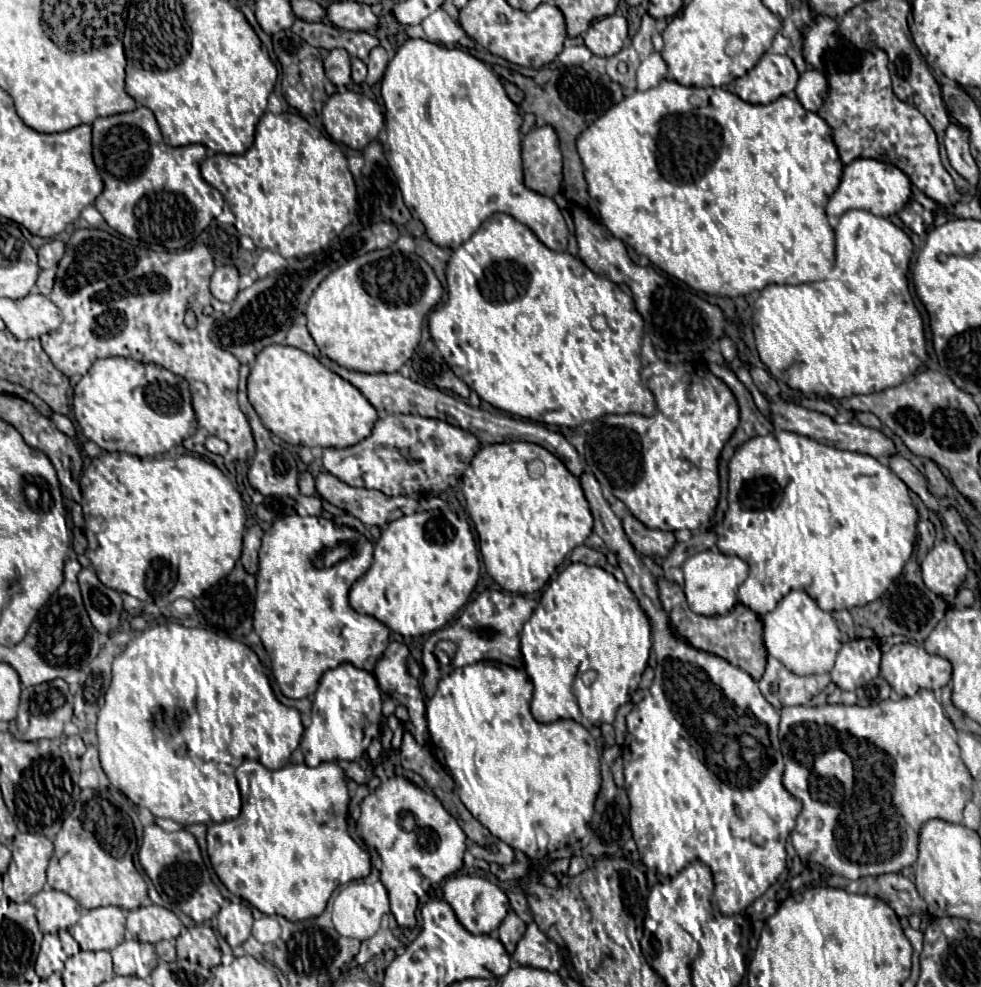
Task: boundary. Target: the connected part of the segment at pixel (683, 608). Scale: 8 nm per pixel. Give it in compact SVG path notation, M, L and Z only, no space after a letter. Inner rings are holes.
M656 579L656 583L660 589L660 601L662 601L666 613L670 615L670 625L674 627L674 631L680 637L684 637L696 649L724 657L732 665L750 673L750 677L756 681L762 677L762 673L766 669L768 653L766 653L764 641L762 641L762 619L752 609L748 609L744 605L736 605L728 615L716 615L716 617L696 615L688 609L684 591L680 585L676 585L676 583L668 585L666 579Z

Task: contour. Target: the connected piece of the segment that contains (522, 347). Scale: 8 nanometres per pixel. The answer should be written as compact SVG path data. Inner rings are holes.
M494 213L490 219L482 223L482 227L464 243L460 245L446 267L448 277L448 301L432 311L428 319L428 327L434 339L434 345L440 349L442 357L450 365L456 377L460 377L472 391L476 391L486 403L490 403L496 409L524 419L540 421L546 425L558 425L558 427L578 427L584 421L598 419L608 413L627 414L635 413L645 416L652 416L656 412L656 403L651 391L642 383L640 377L640 345L644 335L644 321L642 315L636 311L634 299L623 292L617 284L614 284L604 277L598 277L594 271L590 271L578 257L570 253L556 253L542 245L538 237L520 221L506 213ZM594 315L604 315L608 321L608 329L596 331L592 329L590 321Z

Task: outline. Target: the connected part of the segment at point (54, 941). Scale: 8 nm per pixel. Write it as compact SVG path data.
M59 931L58 933L43 933L43 940L36 960L42 961L42 958L68 959L59 939Z

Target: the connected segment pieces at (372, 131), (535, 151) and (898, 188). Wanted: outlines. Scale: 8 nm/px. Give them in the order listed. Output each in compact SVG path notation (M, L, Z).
M344 91L344 93L334 93L322 111L322 121L324 127L328 131L328 135L336 141L336 143L344 143L352 149L362 151L370 141L378 139L378 133L384 127L384 113L380 109L380 105L364 95L352 93L352 91Z
M550 125L534 127L522 141L526 187L554 197L562 185L562 153Z
M856 159L844 167L842 181L840 181L838 189L830 195L826 213L840 217L842 213L846 213L850 209L864 209L878 217L890 217L906 205L906 201L910 199L910 193L912 193L910 189L912 189L910 179L894 165L876 161L876 159Z

